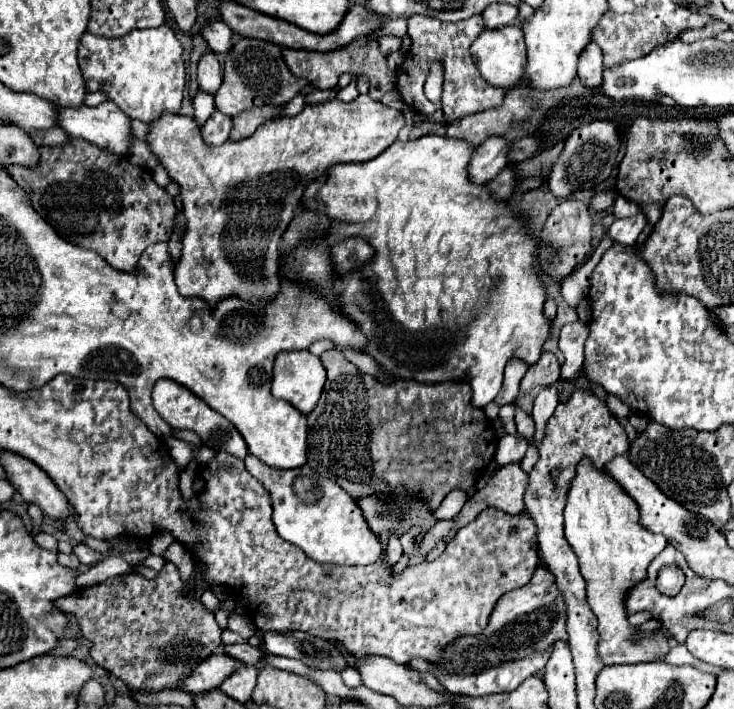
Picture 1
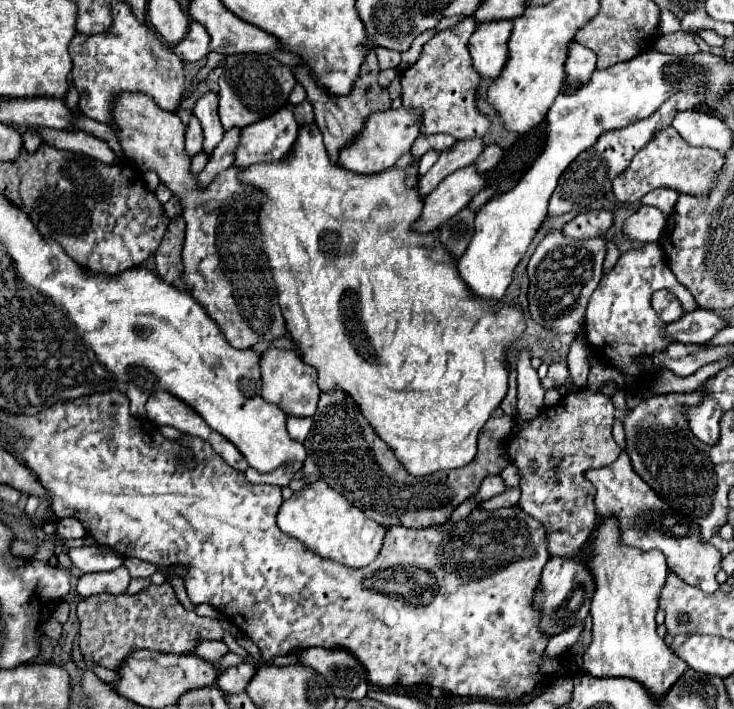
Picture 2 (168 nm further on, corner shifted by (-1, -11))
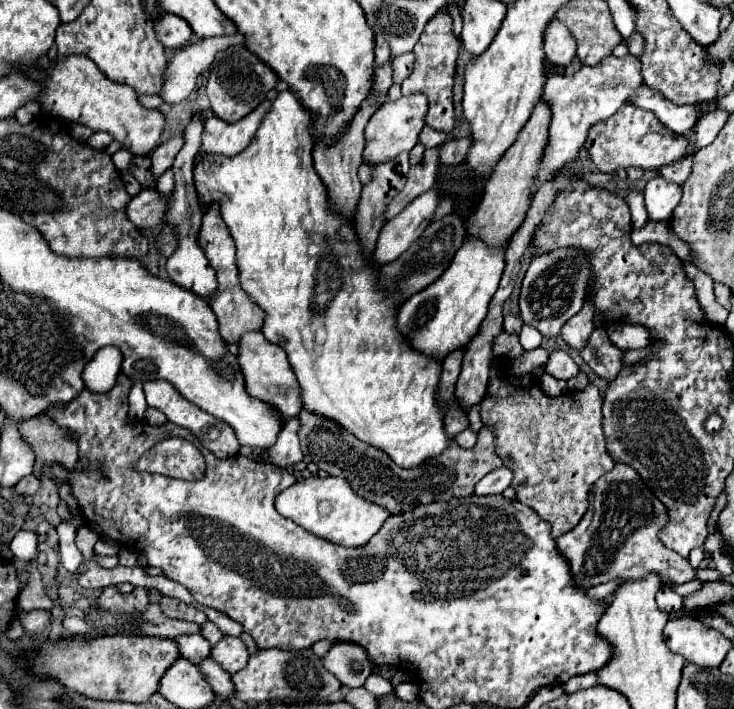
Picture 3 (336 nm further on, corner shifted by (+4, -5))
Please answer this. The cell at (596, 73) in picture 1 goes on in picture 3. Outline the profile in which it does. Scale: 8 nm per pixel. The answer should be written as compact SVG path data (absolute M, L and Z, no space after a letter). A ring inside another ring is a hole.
M553 19L547 23L545 33L543 33L543 51L547 55L547 59L555 65L567 67L573 57L575 57L575 39L571 37L569 29Z

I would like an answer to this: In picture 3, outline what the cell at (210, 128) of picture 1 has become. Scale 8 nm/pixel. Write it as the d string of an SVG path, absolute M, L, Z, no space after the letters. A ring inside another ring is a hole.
M167 171L167 173L163 173L163 175L157 179L157 187L155 187L155 191L165 199L165 197L171 195L171 189L173 189L173 173Z

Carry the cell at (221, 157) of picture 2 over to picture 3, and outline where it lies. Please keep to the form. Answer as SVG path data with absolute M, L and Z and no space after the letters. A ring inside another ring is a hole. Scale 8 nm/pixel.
M143 189L129 201L125 213L135 227L153 227L163 223L163 209L167 207L167 201L169 199L159 199L157 191Z

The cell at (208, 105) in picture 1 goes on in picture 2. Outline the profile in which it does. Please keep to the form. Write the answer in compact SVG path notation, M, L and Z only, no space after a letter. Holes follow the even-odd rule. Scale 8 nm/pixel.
M192 117L188 123L188 129L186 129L186 151L188 151L188 155L200 153L202 143L204 143L204 133L202 133L200 121L196 117Z

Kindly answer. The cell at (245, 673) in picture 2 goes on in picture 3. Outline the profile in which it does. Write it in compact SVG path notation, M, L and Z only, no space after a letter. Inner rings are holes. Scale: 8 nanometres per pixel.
M223 637L217 645L211 647L211 657L223 665L227 673L237 673L247 665L249 653L241 637Z

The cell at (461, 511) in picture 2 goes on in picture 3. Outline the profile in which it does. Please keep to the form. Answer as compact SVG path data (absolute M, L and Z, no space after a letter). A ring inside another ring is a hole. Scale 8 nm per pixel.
M507 467L495 469L489 475L485 475L477 485L475 493L477 495L499 495L511 485L511 471Z

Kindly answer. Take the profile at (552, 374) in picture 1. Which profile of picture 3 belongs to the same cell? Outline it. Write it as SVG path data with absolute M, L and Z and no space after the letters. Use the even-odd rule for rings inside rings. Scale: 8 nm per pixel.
M553 351L545 369L547 369L547 373L551 373L553 377L559 377L559 379L571 379L579 373L577 363L569 357L567 351Z

